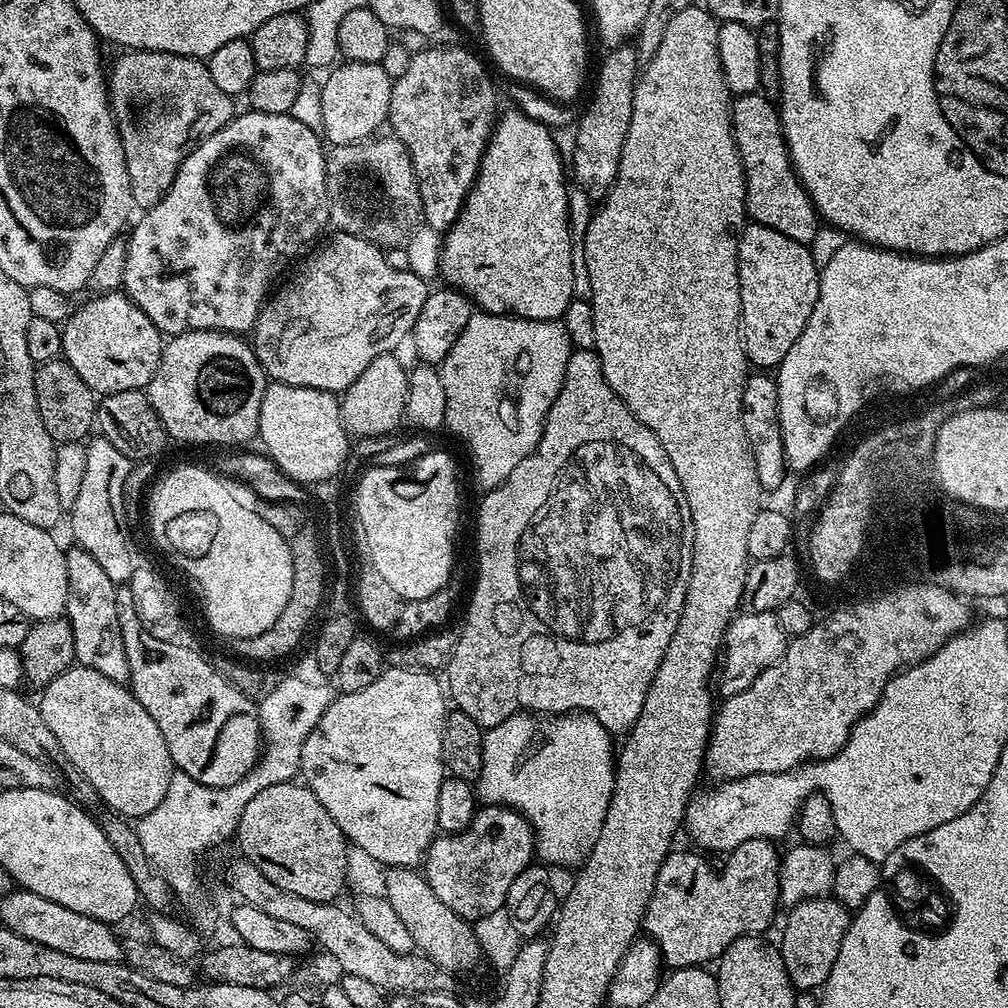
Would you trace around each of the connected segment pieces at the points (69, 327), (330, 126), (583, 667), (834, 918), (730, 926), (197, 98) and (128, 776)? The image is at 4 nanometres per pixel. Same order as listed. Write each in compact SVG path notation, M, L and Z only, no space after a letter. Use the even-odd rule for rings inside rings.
M123 291L102 292L91 297L80 309L73 311L62 325L64 333L63 359L97 394L147 389L158 370L162 351L162 333L146 318L143 310Z
M340 62L328 74L320 84L323 139L329 145L334 145L356 144L360 140L375 137L383 129L380 127L385 127L390 110L393 80L386 70L382 70L379 63Z
M577 347L570 354L566 362L566 374L562 386L558 390L558 398L548 411L548 417L544 419L544 432L540 436L540 441L535 450L529 456L522 458L518 466L514 466L514 471L510 473L510 478L506 478L497 488L485 491L483 493L484 501L480 504L480 513L476 516L476 552L480 555L480 573L476 576L476 589L472 592L472 601L468 604L468 617L464 620L464 629L461 630L460 636L455 637L452 646L452 656L448 659L446 675L448 675L448 684L446 680L446 692L457 709L465 712L474 722L479 724L481 729L487 730L506 722L508 716L515 716L521 710L527 710L532 714L567 714L570 712L588 712L598 722L602 722L613 734L627 733L628 729L638 722L638 714L642 714L642 702L646 702L646 690L650 690L650 682L662 662L662 654L666 654L666 646L670 646L670 638L674 638L674 630L678 626L678 618L682 614L682 606L686 602L686 590L690 582L692 573L692 519L690 518L690 506L686 502L686 494L682 494L682 486L678 482L678 474L674 474L674 466L670 466L670 458L666 458L666 450L662 450L662 442L654 438L654 434L633 414L627 406L610 390L606 378L602 374L602 362L597 358L595 351L591 347Z
M825 894L810 898L801 904L791 905L789 912L792 913L789 914L788 925L784 928L784 941L778 944L779 954L786 966L786 974L793 989L801 992L823 989L828 982L830 970L834 970L842 938L846 938L848 933L849 909L839 900Z
M754 838L750 842L742 842L742 846L732 849L727 853L726 859L728 860L724 864L724 872L711 872L707 868L706 861L700 861L698 857L692 852L679 852L679 850L673 850L669 852L668 856L662 862L662 866L658 870L658 878L656 879L656 885L652 891L652 897L648 903L647 910L644 911L644 923L642 925L643 931L646 933L647 939L660 948L660 954L663 963L667 965L669 969L675 970L678 968L694 968L697 966L707 965L707 960L712 962L719 961L720 957L724 955L724 951L729 948L739 936L754 936L757 934L764 934L764 931L772 924L772 919L776 916L776 908L781 907L780 902L780 862L782 859L782 852L773 841L763 840L762 838Z
M145 48L124 50L119 53L110 71L107 73L108 105L116 118L116 129L122 142L122 150L126 154L126 170L130 174L130 194L133 205L137 209L153 208L170 190L182 162L196 145L201 144L210 134L222 130L237 115L233 97L222 94L222 90L210 78L210 70L203 59L169 52L151 52ZM140 92L152 92L144 104L144 122L136 113L136 103L140 100Z
M73 666L58 674L58 678L48 683L39 696L38 707L42 718L46 718L46 726L50 726L54 738L58 738L58 746L62 746L69 764L73 764L88 779L97 797L105 800L113 813L124 818L139 818L150 814L150 810L162 802L174 771L170 750L166 750L162 730L158 730L154 718L146 714L131 687L112 682L98 670Z

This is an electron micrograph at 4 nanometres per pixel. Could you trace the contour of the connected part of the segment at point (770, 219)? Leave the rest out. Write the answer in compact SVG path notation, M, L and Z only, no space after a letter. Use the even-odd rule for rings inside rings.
M754 91L736 96L730 107L732 137L738 146L746 178L744 206L747 215L755 223L776 228L778 234L786 234L786 238L794 238L799 244L811 245L822 220L812 205L808 189L796 175L792 155L788 153L784 121L777 105Z

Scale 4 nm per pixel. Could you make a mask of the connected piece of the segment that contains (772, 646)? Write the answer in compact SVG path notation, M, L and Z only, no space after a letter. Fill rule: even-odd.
M741 611L733 615L732 623L724 635L722 659L718 664L718 692L727 698L746 690L762 670L774 666L788 648L790 637L782 630L775 611L749 612Z

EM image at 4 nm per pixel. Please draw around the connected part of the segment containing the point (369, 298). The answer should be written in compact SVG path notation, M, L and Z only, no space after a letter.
M345 232L333 237L329 244L322 245L301 266L300 273L289 284L282 285L277 292L275 289L265 299L258 314L256 326L250 333L250 343L269 381L343 394L354 378L358 378L358 374L374 362L374 358L395 351L395 347L409 337L416 324L416 315L398 314L402 308L398 300L390 304L388 274L396 274L398 270L388 265L385 253L376 245Z

